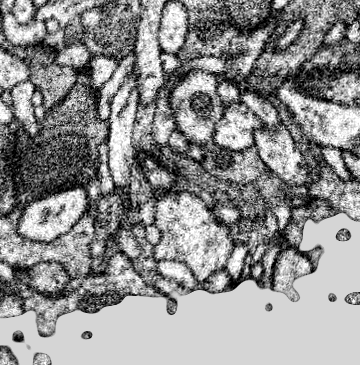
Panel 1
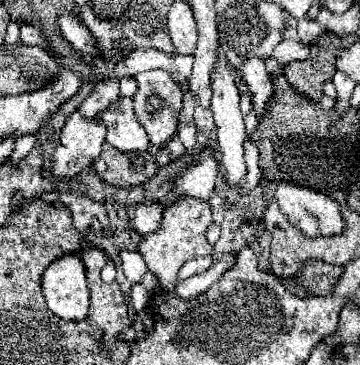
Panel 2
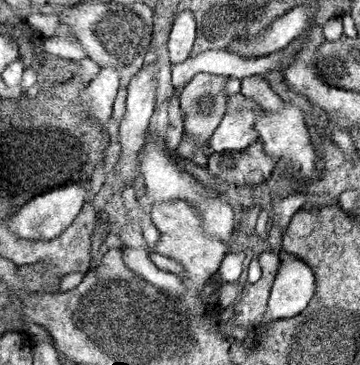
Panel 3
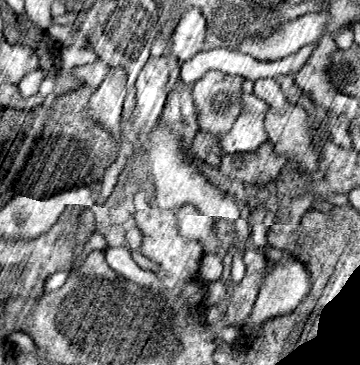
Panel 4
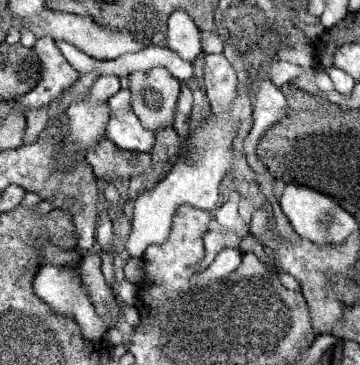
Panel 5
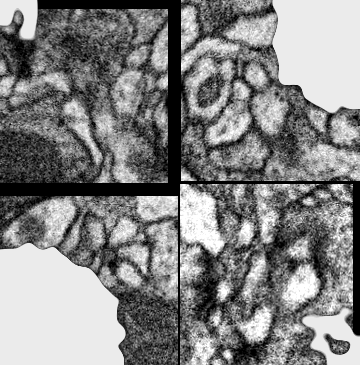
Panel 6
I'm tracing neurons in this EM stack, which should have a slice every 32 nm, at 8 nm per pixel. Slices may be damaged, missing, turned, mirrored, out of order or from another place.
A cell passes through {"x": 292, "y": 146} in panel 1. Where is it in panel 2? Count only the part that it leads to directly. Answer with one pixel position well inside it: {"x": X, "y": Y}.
{"x": 82, "y": 141}

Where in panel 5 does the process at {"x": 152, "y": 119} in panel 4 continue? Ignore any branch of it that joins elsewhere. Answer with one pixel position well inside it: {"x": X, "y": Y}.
{"x": 221, "y": 82}

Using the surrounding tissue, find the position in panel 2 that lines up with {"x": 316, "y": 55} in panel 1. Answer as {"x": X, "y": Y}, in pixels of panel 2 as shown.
{"x": 47, "y": 54}

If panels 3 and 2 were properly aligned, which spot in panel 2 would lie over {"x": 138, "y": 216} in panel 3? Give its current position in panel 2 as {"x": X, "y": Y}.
{"x": 223, "y": 218}

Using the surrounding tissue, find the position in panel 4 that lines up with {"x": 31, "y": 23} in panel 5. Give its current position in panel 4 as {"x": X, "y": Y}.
{"x": 341, "y": 25}

